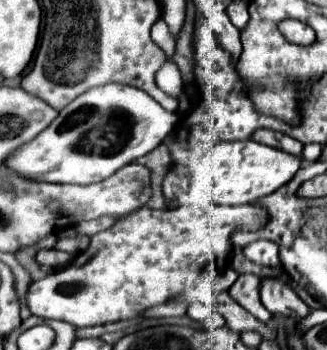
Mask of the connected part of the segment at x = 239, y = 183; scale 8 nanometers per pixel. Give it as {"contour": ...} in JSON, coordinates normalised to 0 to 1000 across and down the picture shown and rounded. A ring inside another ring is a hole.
{"contour":[[[780,400],[755,406],[664,406],[651,423],[572,469],[578,486],[578,571],[615,589],[627,583],[676,583],[676,589],[737,589],[786,577],[792,566],[841,549],[865,526],[878,526],[920,474],[920,451],[890,446],[878,434],[823,423]]]}

